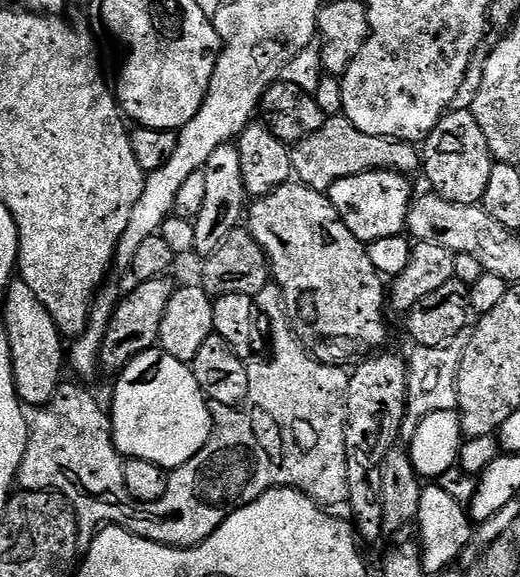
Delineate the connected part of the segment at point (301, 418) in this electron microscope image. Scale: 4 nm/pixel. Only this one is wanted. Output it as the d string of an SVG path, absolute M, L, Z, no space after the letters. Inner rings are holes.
M269 284L265 288L261 288L261 292L257 295L257 310L260 315L267 317L267 322L271 325L271 346L275 351L271 354L268 362L255 362L251 360L247 362L247 371L249 372L249 392L247 393L247 401L242 406L236 408L234 406L222 406L216 402L211 402L211 435L205 444L205 448L201 448L201 452L197 452L197 456L193 456L193 460L189 460L185 464L181 464L176 470L170 471L168 487L163 497L155 503L138 502L129 494L125 488L125 472L123 471L124 457L115 449L115 435L111 433L111 416L106 409L99 407L99 402L87 390L82 390L78 386L80 383L64 381L56 390L54 396L47 401L45 406L28 406L25 413L27 415L27 447L25 448L25 456L19 465L17 482L24 490L54 490L61 493L71 501L71 507L75 510L75 514L79 518L79 528L84 535L91 536L100 528L108 526L120 526L125 528L130 534L136 534L142 538L148 538L154 542L160 542L163 546L199 546L218 526L224 522L233 512L237 512L241 508L245 508L253 500L257 500L265 492L270 490L278 490L281 486L289 486L293 490L300 490L302 494L308 494L313 501L319 503L324 508L335 508L331 506L339 506L348 501L347 493L349 492L349 484L345 476L345 468L347 467L347 449L345 448L345 398L340 393L341 388L345 388L351 379L350 373L341 366L327 366L324 362L318 362L312 358L310 353L301 345L295 336L295 331L291 328L291 322L287 319L287 308L283 304L283 293L279 287Z

